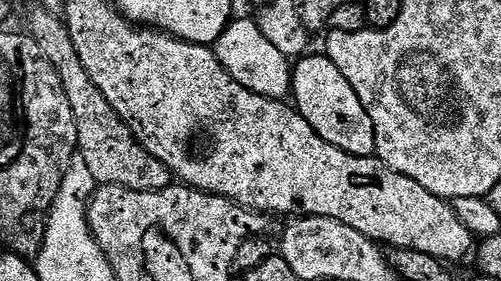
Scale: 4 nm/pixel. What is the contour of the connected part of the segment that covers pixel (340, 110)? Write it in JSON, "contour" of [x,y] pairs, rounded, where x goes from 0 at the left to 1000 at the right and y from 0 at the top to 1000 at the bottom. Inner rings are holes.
{"contour":[[[609,192],[583,238],[579,338],[585,356],[591,349],[591,391],[659,516],[715,559],[749,555],[747,431],[739,431],[739,402],[731,402],[723,359],[715,359],[715,331],[707,331],[699,288],[683,274],[675,231],[667,231],[653,192],[623,192]]]}

